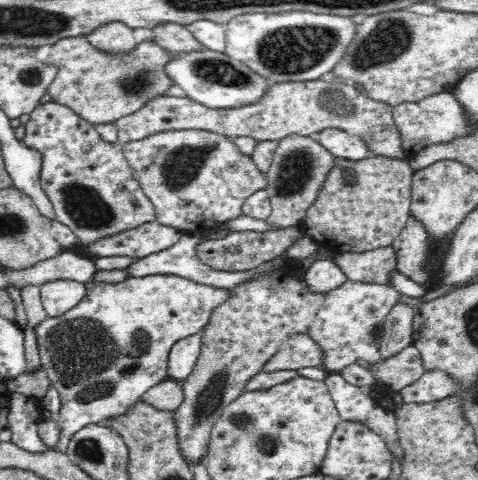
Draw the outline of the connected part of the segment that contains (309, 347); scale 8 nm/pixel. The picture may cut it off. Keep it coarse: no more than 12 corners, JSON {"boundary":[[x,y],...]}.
{"boundary":[[309,334],[294,335],[264,372],[321,368],[323,348]]}

